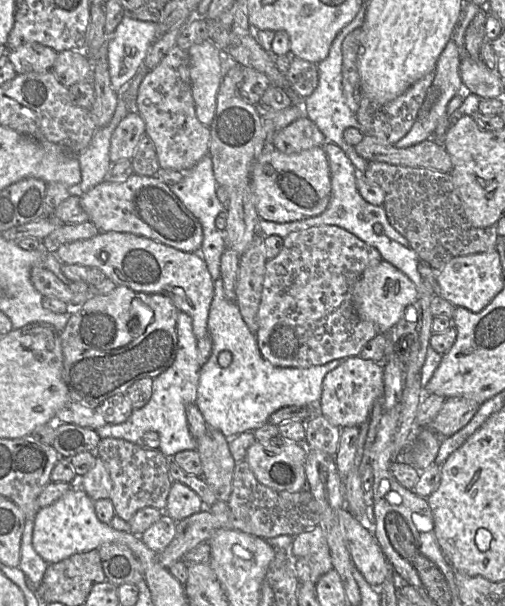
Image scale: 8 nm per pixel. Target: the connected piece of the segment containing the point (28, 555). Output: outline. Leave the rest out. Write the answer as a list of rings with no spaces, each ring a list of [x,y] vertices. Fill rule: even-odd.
[[[26,519],[21,540],[21,557],[19,568],[35,586],[41,584],[48,563],[43,560],[32,546],[34,519]]]

